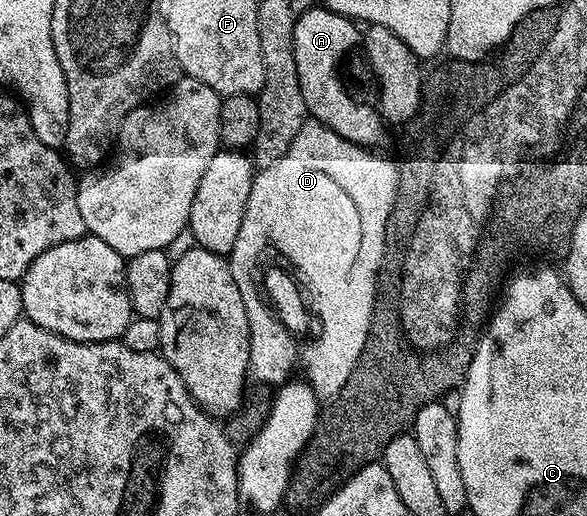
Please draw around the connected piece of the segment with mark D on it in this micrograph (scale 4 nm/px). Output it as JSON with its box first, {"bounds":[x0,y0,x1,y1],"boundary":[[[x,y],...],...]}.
{"bounds":[228,118,399,398],"boundary":[[[310,118],[304,126],[300,126],[300,134],[296,134],[292,146],[288,146],[288,151],[277,162],[255,171],[252,190],[248,194],[248,206],[244,206],[244,222],[240,222],[240,234],[236,234],[236,246],[232,246],[228,263],[232,278],[236,278],[236,286],[240,290],[248,318],[249,375],[257,383],[271,386],[287,383],[291,379],[290,371],[298,360],[298,348],[290,337],[291,329],[278,328],[278,324],[266,316],[266,308],[258,308],[258,292],[254,292],[254,276],[250,276],[250,272],[254,272],[254,252],[258,252],[266,240],[274,240],[274,244],[278,244],[278,248],[282,248],[282,252],[286,252],[286,256],[290,256],[290,260],[294,260],[294,264],[306,272],[306,280],[314,280],[310,288],[326,288],[327,328],[302,352],[305,383],[310,385],[315,396],[333,398],[338,395],[344,382],[348,382],[366,345],[370,323],[374,320],[374,300],[378,296],[386,227],[398,193],[399,165],[378,154],[360,144],[348,142],[348,138],[340,138],[336,130]]]}

